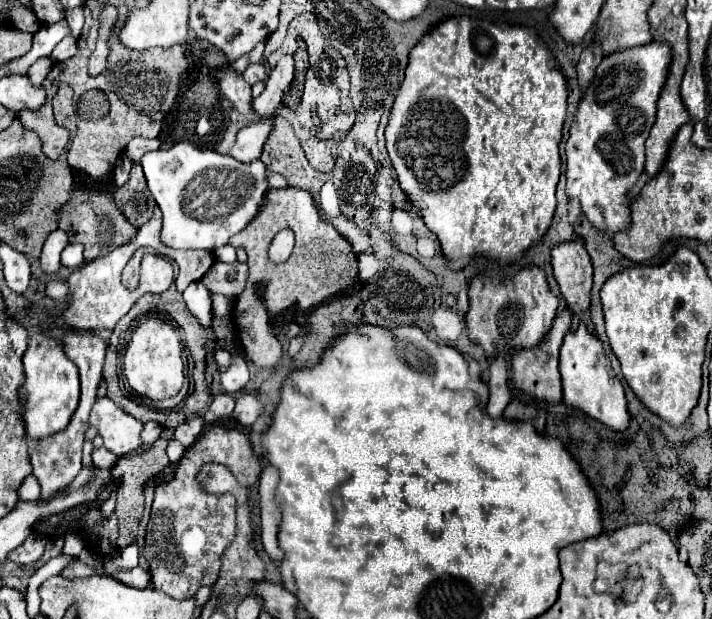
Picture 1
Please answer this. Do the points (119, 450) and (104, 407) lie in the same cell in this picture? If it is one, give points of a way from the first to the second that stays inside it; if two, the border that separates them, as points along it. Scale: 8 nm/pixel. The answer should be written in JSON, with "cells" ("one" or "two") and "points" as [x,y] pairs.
{"cells":"one","points":[[117,443]]}

